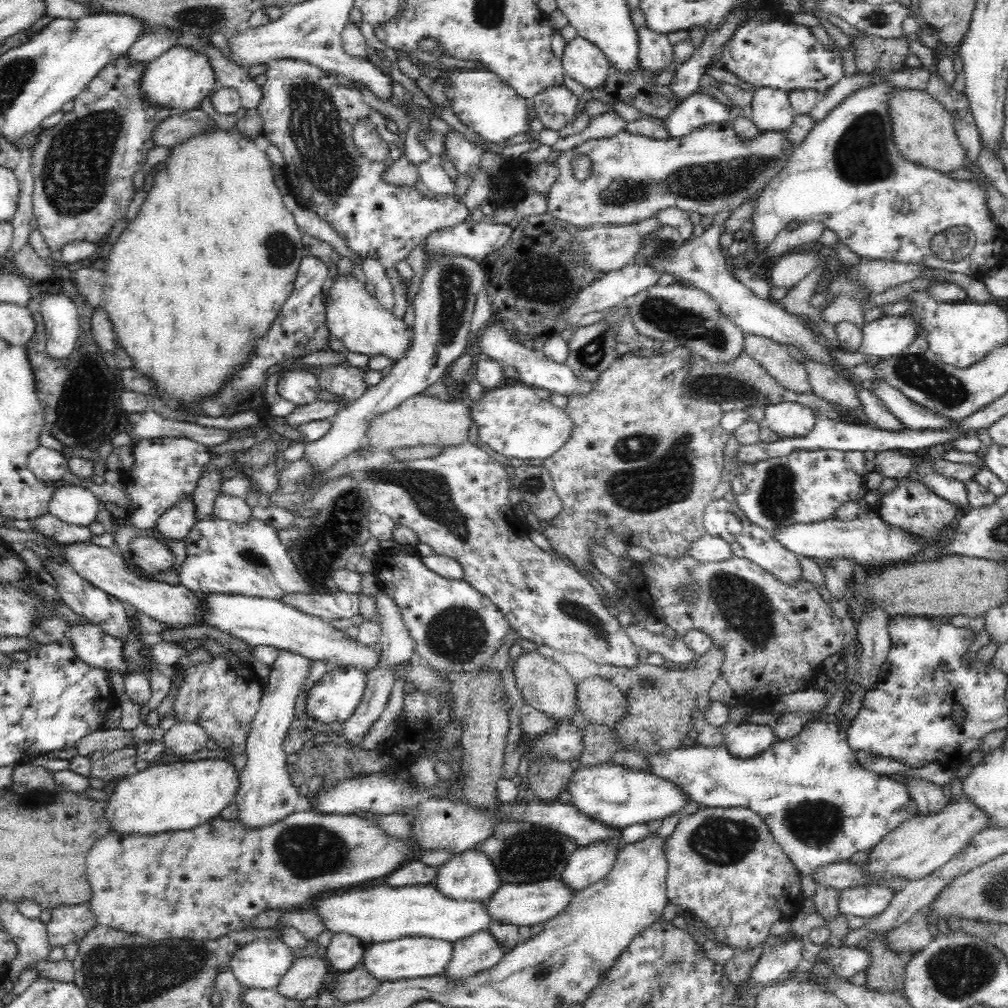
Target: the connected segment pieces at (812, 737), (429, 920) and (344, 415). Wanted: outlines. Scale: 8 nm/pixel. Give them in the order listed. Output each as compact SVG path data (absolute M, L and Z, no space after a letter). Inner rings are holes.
M821 721L808 723L808 726L803 726L802 730L791 739L777 742L776 750L772 750L772 748L765 749L758 756L748 757L747 759L732 756L725 745L708 748L698 744L695 744L693 747L686 748L682 746L677 749L671 749L665 753L645 754L645 756L648 759L648 764L651 766L648 772L659 776L661 779L666 779L677 784L690 800L698 803L698 806L708 808L749 808L760 815L760 818L767 824L768 830L771 832L776 843L783 848L783 851L787 853L788 859L795 865L796 871L800 872L803 876L812 875L816 868L823 867L824 864L848 861L848 858L852 854L869 851L870 848L875 847L880 842L880 839L883 839L889 832L892 832L892 829L908 820L908 806L912 802L908 789L903 783L895 781L892 776L872 773L861 766L856 760L856 751L848 746L846 729L833 723L822 723Z
M434 884L400 888L378 886L372 890L351 888L341 894L321 897L312 903L309 910L318 913L324 923L324 930L333 935L354 937L366 946L416 937L456 942L475 932L486 931L490 922L484 902L454 900L444 896Z
M446 255L425 268L421 287L413 300L416 322L411 330L411 346L408 347L402 359L392 364L388 376L384 377L378 384L368 387L360 398L340 409L332 417L332 428L322 438L305 443L302 459L308 460L308 464L311 464L311 468L315 468L315 472L328 472L333 465L337 464L337 461L341 461L349 453L358 449L360 440L364 438L364 433L374 417L396 408L407 398L426 390L436 380L445 378L450 365L466 352L468 332L470 332L471 320L474 316L474 310L476 310L474 306L478 300L478 292L483 288L484 277L483 268L476 261L466 257L454 257L454 255Z

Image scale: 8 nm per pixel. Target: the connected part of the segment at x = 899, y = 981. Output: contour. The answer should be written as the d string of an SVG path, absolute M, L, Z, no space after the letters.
M878 935L868 946L864 947L873 958L872 964L865 970L867 986L883 993L885 990L905 992L905 966L906 962L898 953L886 947L885 938Z

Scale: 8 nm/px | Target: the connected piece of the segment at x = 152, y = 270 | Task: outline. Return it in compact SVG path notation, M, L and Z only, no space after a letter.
M212 128L207 133L193 136L184 144L174 146L166 162L168 172L158 172L154 188L150 190L148 200L142 204L142 216L138 216L130 226L126 227L122 236L117 238L110 260L107 260L108 265L103 269L105 283L102 306L109 317L109 322L113 325L114 336L120 340L122 349L126 350L132 359L130 369L147 377L167 400L167 404L170 401L175 402L176 409L180 412L187 411L192 416L204 415L192 411L192 404L216 396L229 381L229 377L241 369L254 345L268 332L289 293L293 291L293 284L306 252L294 215L284 207L282 194L272 180L273 170L270 170L270 163L266 154L258 150L255 141L242 137L236 130L224 132Z

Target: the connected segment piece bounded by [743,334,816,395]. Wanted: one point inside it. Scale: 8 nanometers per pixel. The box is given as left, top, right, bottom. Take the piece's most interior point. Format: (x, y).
(791, 374)

